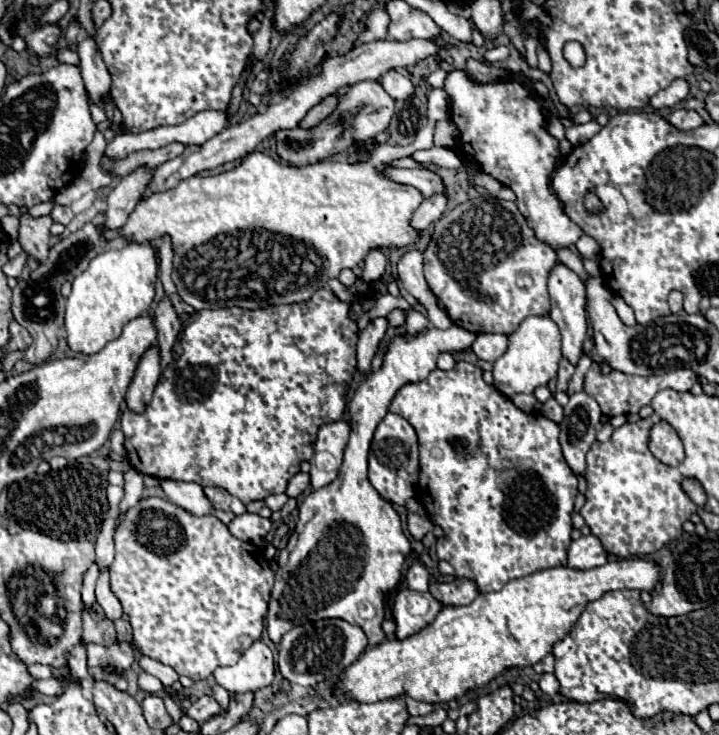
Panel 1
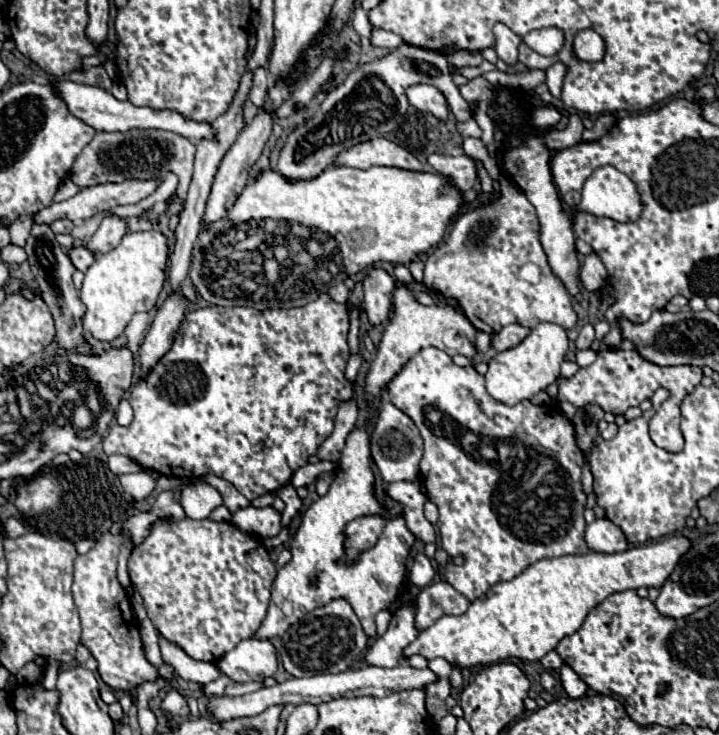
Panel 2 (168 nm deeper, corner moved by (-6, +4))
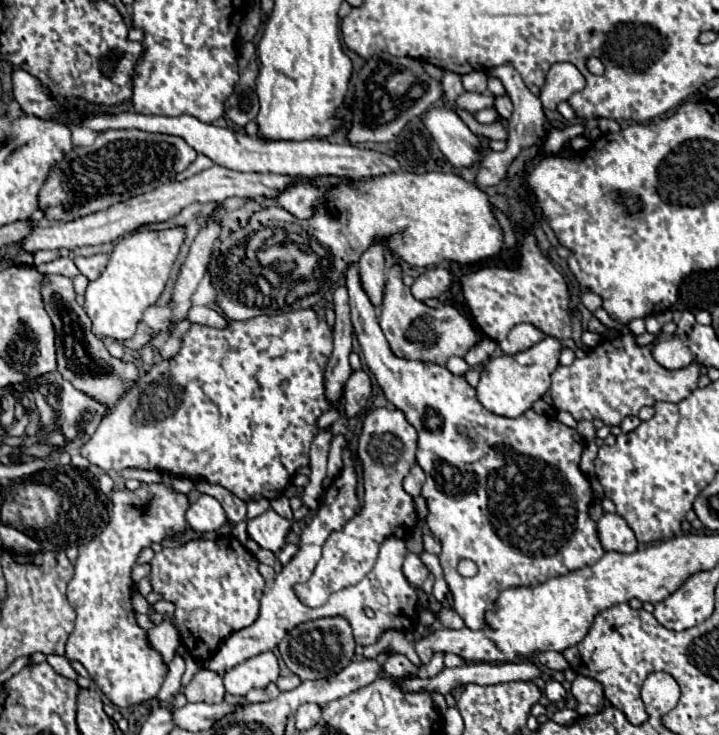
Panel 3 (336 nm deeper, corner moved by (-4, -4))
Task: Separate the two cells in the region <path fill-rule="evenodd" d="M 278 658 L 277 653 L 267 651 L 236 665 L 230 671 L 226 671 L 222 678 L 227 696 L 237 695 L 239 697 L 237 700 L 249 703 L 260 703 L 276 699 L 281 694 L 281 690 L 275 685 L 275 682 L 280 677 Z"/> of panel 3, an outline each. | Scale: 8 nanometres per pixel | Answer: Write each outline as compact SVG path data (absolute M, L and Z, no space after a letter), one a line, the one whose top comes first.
M267 651L226 671L222 678L227 696L237 695L237 700L243 700L252 689L276 682L280 677L278 658L277 653Z
M273 682L269 683L265 688L252 689L247 695L244 695L243 701L249 703L272 701L272 699L276 699L279 694L281 694L281 690L275 685L275 682Z

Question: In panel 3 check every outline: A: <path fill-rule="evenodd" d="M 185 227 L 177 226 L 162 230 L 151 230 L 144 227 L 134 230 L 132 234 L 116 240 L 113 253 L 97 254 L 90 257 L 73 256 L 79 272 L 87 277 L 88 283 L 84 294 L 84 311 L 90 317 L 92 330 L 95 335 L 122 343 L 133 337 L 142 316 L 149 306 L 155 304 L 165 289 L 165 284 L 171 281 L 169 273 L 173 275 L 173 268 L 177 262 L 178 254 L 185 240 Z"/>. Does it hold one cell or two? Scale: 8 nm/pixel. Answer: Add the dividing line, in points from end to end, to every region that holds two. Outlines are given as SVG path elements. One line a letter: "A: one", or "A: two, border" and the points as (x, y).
A: two, border (108, 255), (107, 262), (100, 275), (89, 281)

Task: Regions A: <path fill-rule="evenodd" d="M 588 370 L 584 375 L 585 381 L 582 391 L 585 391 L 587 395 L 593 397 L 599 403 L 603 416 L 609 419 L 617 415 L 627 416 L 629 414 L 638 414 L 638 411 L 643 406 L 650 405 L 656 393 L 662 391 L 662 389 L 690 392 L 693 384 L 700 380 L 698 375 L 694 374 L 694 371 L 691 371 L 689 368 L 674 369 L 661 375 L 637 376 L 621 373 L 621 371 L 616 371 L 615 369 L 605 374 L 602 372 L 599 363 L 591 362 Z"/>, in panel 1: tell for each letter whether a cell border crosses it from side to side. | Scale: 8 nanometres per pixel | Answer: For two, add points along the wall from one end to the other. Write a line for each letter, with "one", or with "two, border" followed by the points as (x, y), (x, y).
A: one

